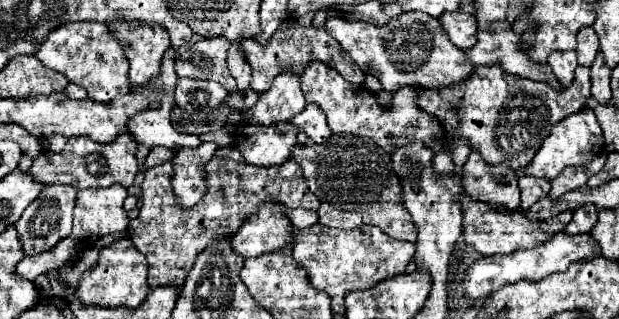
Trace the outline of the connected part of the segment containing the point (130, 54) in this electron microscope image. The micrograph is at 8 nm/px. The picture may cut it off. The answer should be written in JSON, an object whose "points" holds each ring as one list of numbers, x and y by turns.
{"points":[[114,21,108,25,110,31,124,43,124,53,130,61,128,79,132,85,146,85,160,73,160,61,164,51,170,47,168,33,162,25,128,25]]}

